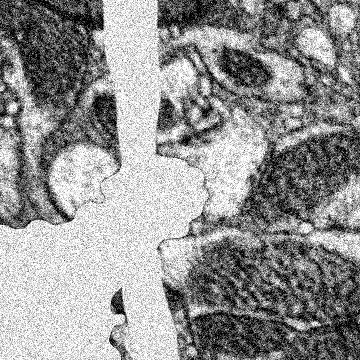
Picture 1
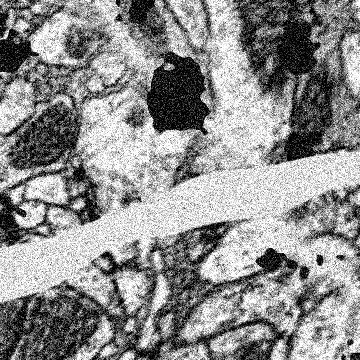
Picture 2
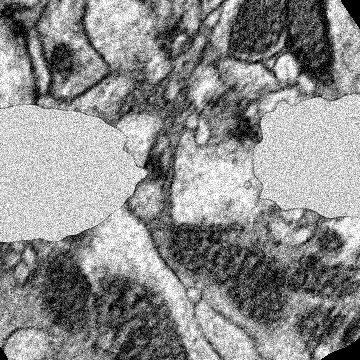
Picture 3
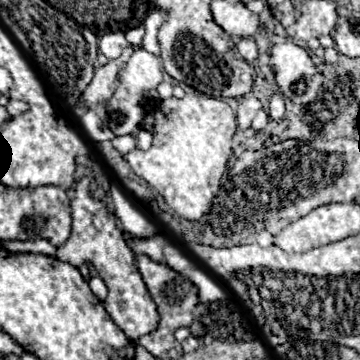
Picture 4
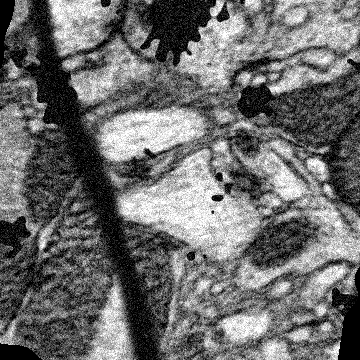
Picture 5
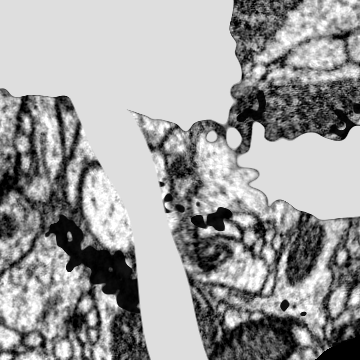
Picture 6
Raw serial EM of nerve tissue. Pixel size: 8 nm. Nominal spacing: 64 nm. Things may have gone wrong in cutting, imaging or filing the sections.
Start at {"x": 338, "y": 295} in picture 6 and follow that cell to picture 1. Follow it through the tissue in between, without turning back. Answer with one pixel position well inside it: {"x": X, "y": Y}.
{"x": 252, "y": 2}

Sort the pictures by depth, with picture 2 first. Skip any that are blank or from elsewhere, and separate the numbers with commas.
2, 3, 4, 5, 6, 1

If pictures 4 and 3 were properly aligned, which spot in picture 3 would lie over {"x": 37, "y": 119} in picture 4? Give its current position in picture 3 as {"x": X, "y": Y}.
{"x": 154, "y": 19}

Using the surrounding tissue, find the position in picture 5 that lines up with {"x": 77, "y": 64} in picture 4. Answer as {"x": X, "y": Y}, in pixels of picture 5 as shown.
{"x": 299, "y": 131}

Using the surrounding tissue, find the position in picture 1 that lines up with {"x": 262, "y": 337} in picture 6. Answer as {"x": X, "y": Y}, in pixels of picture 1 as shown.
{"x": 171, "y": 5}

